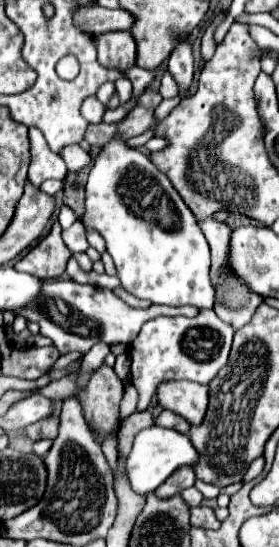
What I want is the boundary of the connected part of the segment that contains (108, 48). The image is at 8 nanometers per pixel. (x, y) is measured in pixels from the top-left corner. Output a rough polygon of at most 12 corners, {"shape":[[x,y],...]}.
{"shape":[[127,31],[95,35],[97,61],[123,71],[135,63]]}

